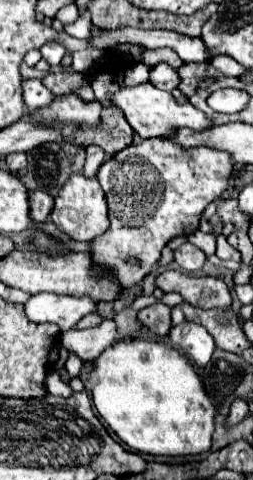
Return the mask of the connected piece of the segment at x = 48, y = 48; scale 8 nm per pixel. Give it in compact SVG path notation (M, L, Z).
M45 43L41 47L41 55L51 65L53 71L57 71L57 67L59 67L59 63L61 63L65 53L67 53L67 49L63 45L59 45L59 43Z

